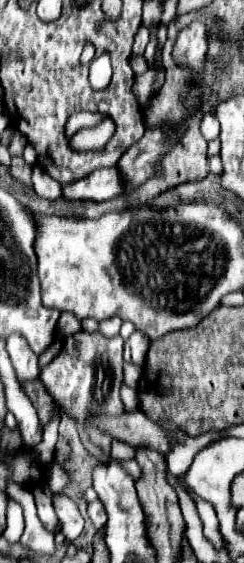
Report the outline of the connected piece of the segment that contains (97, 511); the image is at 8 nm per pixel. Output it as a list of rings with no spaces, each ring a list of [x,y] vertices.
[[[95,499],[93,503],[89,503],[87,511],[89,511],[89,517],[91,517],[95,529],[101,529],[107,523],[107,513],[105,513],[105,507],[103,507],[103,503],[99,499]]]

